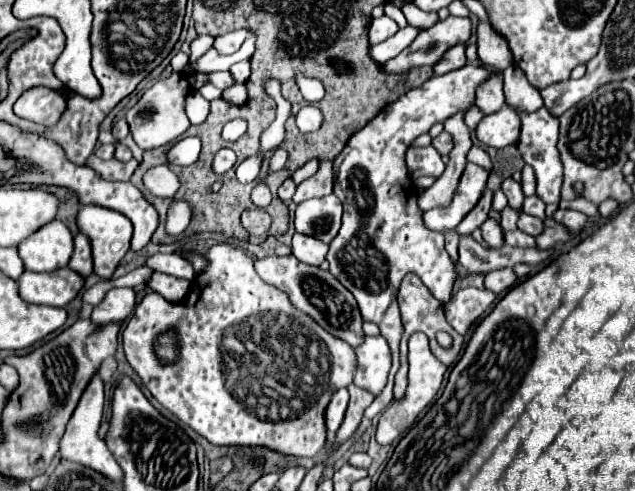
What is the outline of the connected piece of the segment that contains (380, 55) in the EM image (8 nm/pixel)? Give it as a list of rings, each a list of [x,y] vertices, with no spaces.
[[[405,27],[405,29],[399,29],[393,37],[389,37],[387,41],[379,43],[379,45],[373,45],[369,49],[369,55],[375,57],[377,63],[385,63],[389,61],[391,57],[399,55],[423,29],[417,29],[417,27]]]

